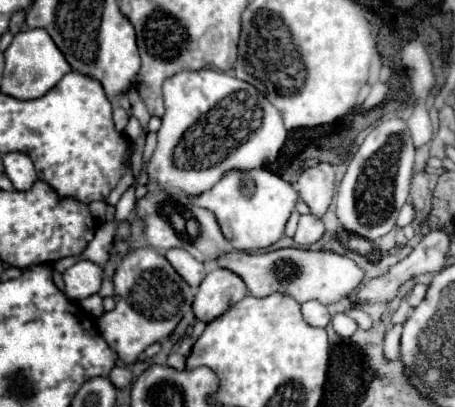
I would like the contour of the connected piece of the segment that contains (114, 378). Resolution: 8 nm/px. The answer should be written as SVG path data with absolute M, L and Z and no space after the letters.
M116 365L110 371L108 377L114 383L114 387L118 387L118 389L124 389L124 387L128 387L132 383L132 371L128 367L124 367L124 365Z

